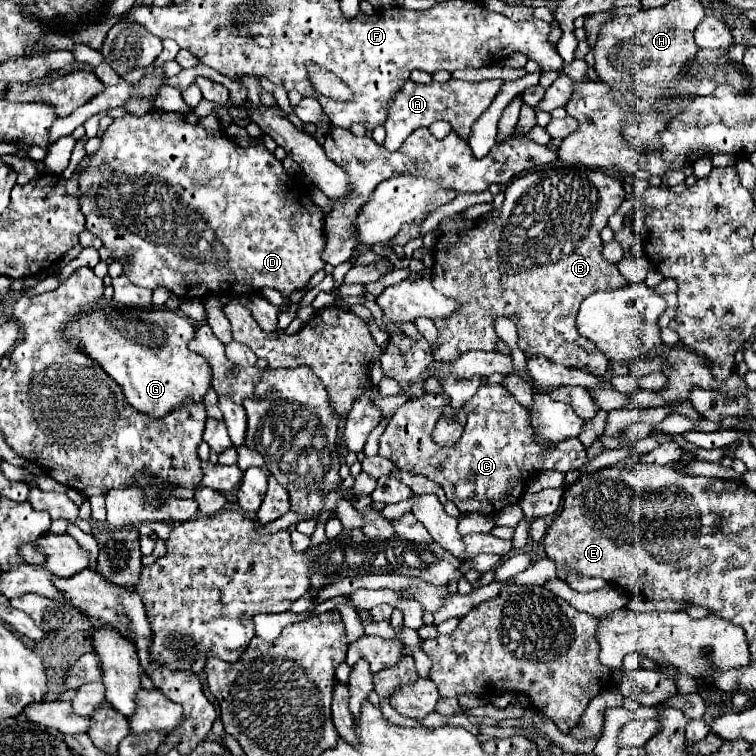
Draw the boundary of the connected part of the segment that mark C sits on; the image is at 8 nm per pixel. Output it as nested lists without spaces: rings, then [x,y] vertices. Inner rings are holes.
[[[488,384],[478,388],[478,392],[472,396],[470,402],[466,402],[464,408],[468,410],[468,422],[464,426],[462,438],[454,446],[444,448],[432,442],[432,432],[438,422],[438,394],[426,394],[418,400],[402,404],[388,420],[388,426],[380,436],[380,456],[392,460],[398,470],[420,474],[440,484],[446,492],[446,498],[452,500],[460,512],[496,516],[504,506],[516,504],[522,498],[524,482],[534,472],[546,470],[546,450],[534,442],[530,412],[502,384]]]

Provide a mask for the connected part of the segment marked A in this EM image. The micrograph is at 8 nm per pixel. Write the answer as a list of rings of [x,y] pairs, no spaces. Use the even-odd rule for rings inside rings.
[[[408,80],[402,90],[396,94],[394,102],[390,104],[388,118],[384,122],[386,128],[386,142],[384,146],[394,152],[402,146],[402,142],[422,126],[430,126],[436,120],[446,120],[452,124],[454,132],[468,140],[472,124],[486,112],[486,108],[494,102],[496,94],[502,88],[502,80],[482,80],[482,82],[458,82],[458,80],[448,80],[444,84],[440,82],[430,82],[430,84],[416,84]]]

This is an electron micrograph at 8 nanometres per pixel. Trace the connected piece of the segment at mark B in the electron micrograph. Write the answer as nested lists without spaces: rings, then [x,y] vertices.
[[[554,166],[544,172],[528,172],[516,178],[506,188],[506,200],[502,208],[494,210],[494,220],[452,220],[440,222],[442,234],[438,236],[432,256],[432,284],[444,296],[452,296],[462,304],[462,310],[446,320],[434,320],[440,332],[440,346],[434,352],[438,360],[454,360],[466,350],[496,350],[498,334],[494,320],[504,316],[516,316],[518,346],[528,356],[546,356],[554,364],[568,368],[582,368],[596,376],[604,376],[608,358],[576,330],[576,314],[582,300],[598,290],[616,290],[628,282],[618,272],[616,264],[602,258],[600,230],[608,224],[608,218],[620,208],[626,198],[620,180],[606,172],[590,170],[582,166]]]

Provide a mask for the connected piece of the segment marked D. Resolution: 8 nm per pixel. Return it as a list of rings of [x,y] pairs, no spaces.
[[[154,110],[154,114],[150,112],[144,116],[116,118],[104,132],[100,150],[88,156],[88,168],[80,170],[78,184],[82,190],[82,198],[78,198],[78,200],[80,200],[80,210],[86,216],[86,228],[94,236],[98,236],[104,242],[104,246],[116,254],[116,258],[126,260],[126,254],[132,256],[132,264],[124,264],[124,274],[136,286],[144,286],[150,290],[164,286],[172,294],[176,294],[178,298],[184,298],[184,300],[206,298],[212,294],[220,294],[220,296],[228,296],[228,298],[234,298],[234,296],[246,298],[246,296],[260,292],[262,288],[274,288],[284,298],[290,298],[294,292],[304,290],[306,284],[310,282],[310,278],[318,270],[324,268],[324,260],[320,258],[322,250],[326,246],[324,214],[318,206],[314,206],[314,202],[308,196],[308,190],[298,186],[292,180],[292,176],[288,176],[284,172],[282,162],[276,160],[276,156],[272,152],[268,152],[264,144],[242,148],[242,146],[230,142],[230,138],[224,132],[208,134],[202,126],[188,124],[182,118],[178,118],[178,114],[174,114],[174,112]]]

